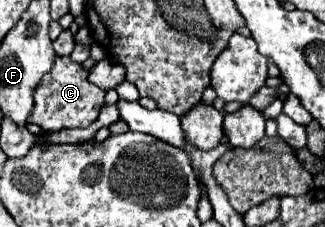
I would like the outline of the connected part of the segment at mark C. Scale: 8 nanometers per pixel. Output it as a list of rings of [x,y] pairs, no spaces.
[[[57,56],[51,72],[43,76],[39,88],[35,88],[35,104],[27,122],[41,126],[45,132],[87,128],[89,124],[93,124],[105,104],[105,90],[91,84],[87,76],[89,72],[81,64],[73,62],[69,56]]]

